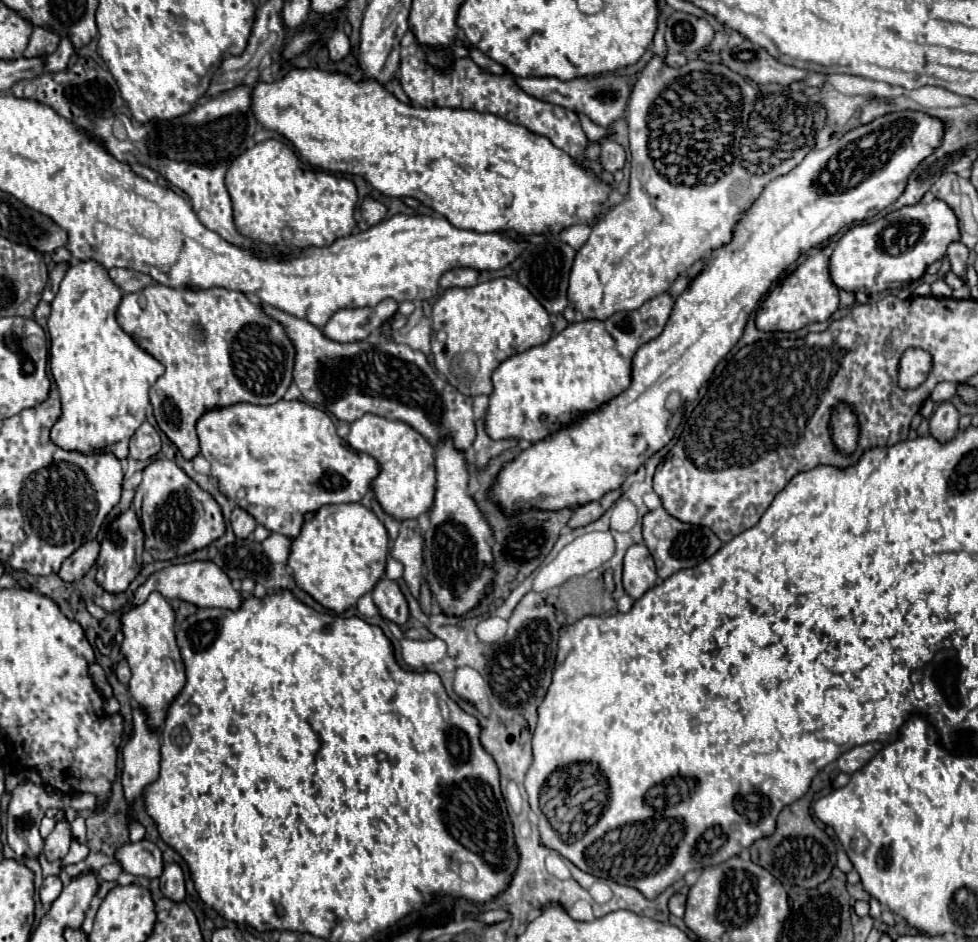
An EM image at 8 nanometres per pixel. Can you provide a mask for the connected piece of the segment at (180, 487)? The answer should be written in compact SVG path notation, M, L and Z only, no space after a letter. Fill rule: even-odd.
M157 459L143 469L143 505L141 527L145 533L145 549L157 549L157 559L173 559L207 547L225 533L225 521L219 503L203 491L191 477L187 477L175 461Z

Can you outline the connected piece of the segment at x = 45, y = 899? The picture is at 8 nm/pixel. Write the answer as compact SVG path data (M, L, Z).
M49 875L45 877L41 889L39 889L39 897L41 897L41 903L51 903L55 901L59 895L61 895L61 889L63 889L63 883L57 875Z

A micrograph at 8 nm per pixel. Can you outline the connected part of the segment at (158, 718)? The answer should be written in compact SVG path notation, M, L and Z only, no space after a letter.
M153 591L145 603L135 605L121 615L121 633L121 653L129 661L133 673L129 691L133 699L145 709L149 725L159 729L165 721L169 703L185 685L185 667L175 643L175 611L161 593Z

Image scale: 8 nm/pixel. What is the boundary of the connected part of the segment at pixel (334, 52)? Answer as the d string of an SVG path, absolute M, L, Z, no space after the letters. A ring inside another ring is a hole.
M335 31L333 37L327 41L327 49L329 49L329 57L331 61L341 61L343 57L347 57L349 53L349 39L343 31Z

